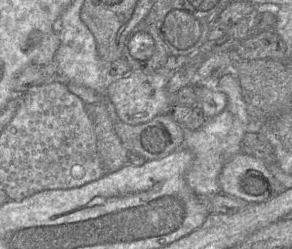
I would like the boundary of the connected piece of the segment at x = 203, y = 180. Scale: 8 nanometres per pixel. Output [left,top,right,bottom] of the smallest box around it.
[184,109,247,195]

